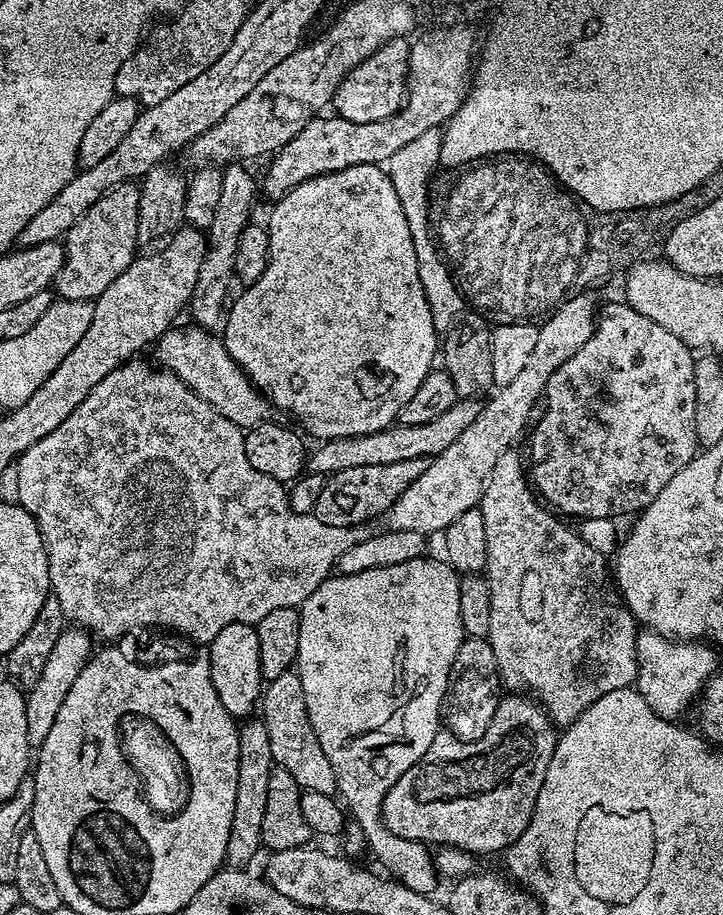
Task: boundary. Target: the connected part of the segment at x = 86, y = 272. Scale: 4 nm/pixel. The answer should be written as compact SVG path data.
M135 183L119 184L98 198L63 237L64 265L58 270L54 292L62 300L91 300L122 274L138 255L138 202L140 189Z

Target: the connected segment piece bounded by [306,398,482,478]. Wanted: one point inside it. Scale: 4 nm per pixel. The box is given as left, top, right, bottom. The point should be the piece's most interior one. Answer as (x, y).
(399, 443)

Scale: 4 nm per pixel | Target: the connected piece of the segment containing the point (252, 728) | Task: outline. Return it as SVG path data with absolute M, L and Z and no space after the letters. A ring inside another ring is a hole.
M248 718L239 725L238 794L234 798L234 818L230 822L230 838L226 842L225 861L231 867L243 869L262 852L262 817L266 815L266 793L274 767L270 754L270 734L263 719Z

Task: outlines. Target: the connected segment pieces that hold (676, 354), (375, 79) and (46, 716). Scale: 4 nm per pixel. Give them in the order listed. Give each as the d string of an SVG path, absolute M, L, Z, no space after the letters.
M626 302L619 303L599 309L590 342L554 370L548 383L545 414L531 429L530 483L549 509L565 517L589 520L639 514L698 451L694 434L693 349L674 338L670 330L658 326L658 322L646 318L646 314L638 314Z
M407 39L391 40L383 44L338 86L331 102L335 115L350 122L382 122L393 116L404 102L409 62L410 44Z
M75 626L65 627L64 632L54 642L54 647L50 649L50 654L46 657L44 669L38 682L34 682L32 688L27 689L24 701L26 702L26 742L29 749L39 749L42 742L46 742L46 734L50 734L51 727L54 726L54 718L58 718L58 710L62 702L66 699L66 694L70 694L70 686L74 686L74 681L78 679L78 674L86 666L86 662L93 655L93 637L82 628Z

